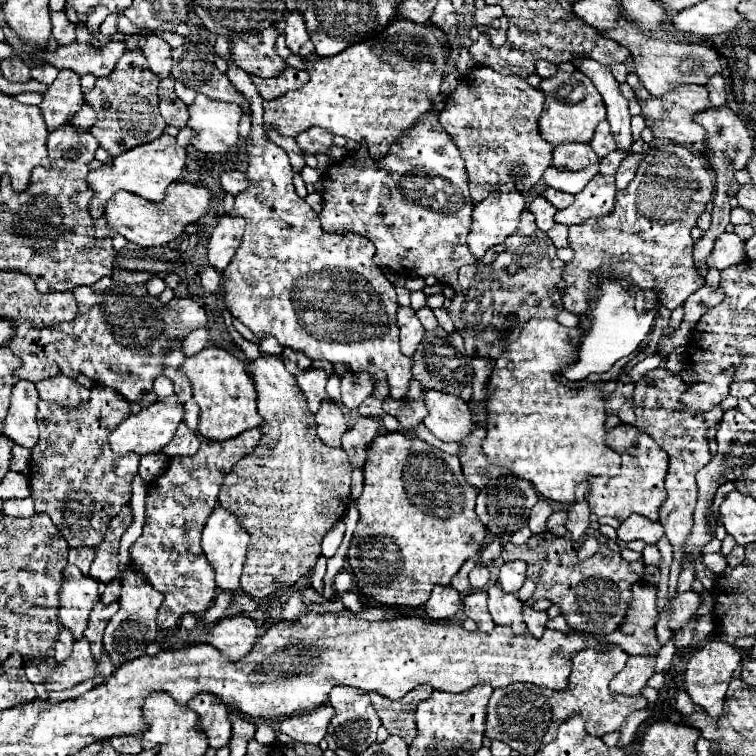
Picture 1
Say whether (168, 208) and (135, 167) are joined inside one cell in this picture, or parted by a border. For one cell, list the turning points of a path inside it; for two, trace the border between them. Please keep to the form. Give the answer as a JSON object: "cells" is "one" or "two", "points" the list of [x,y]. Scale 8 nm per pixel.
{"cells":"two","points":[[104,216],[104,206],[119,191],[129,191],[129,193],[139,195],[143,199],[161,202],[164,199],[166,188],[171,183],[180,180]]}

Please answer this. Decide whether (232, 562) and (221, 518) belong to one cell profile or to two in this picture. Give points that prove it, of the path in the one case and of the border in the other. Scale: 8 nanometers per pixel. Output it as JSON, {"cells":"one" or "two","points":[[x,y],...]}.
{"cells":"one","points":[[234,557],[216,530]]}

